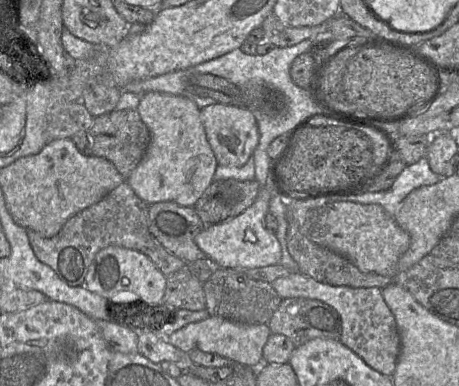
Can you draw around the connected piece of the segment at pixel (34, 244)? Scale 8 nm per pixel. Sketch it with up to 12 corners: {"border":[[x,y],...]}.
{"border":[[124,181],[31,248],[84,286],[109,246],[145,254],[168,276],[187,263],[148,228],[148,204]]}

